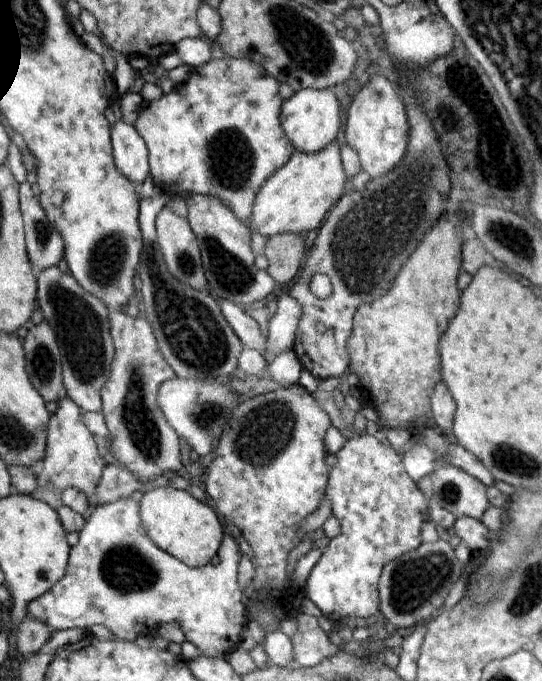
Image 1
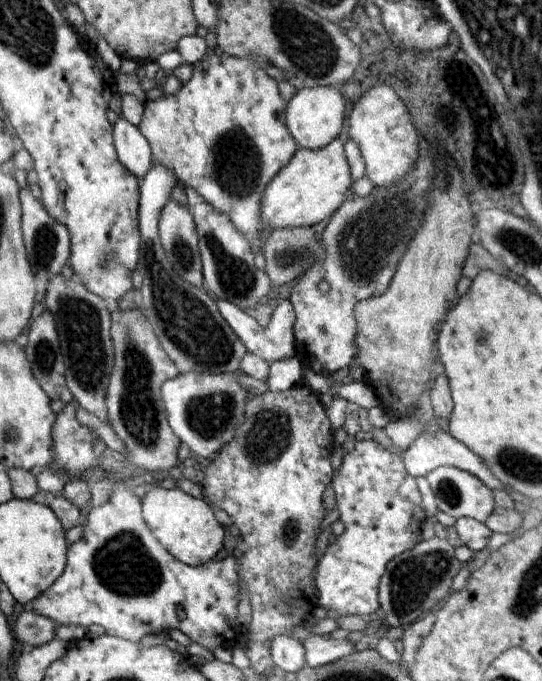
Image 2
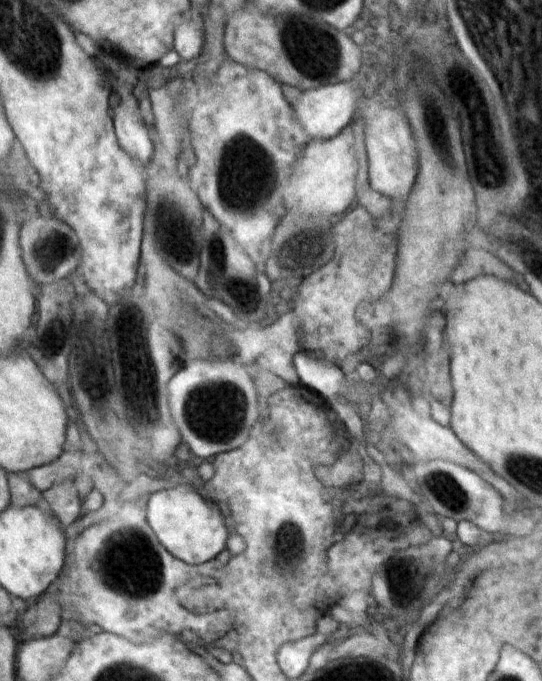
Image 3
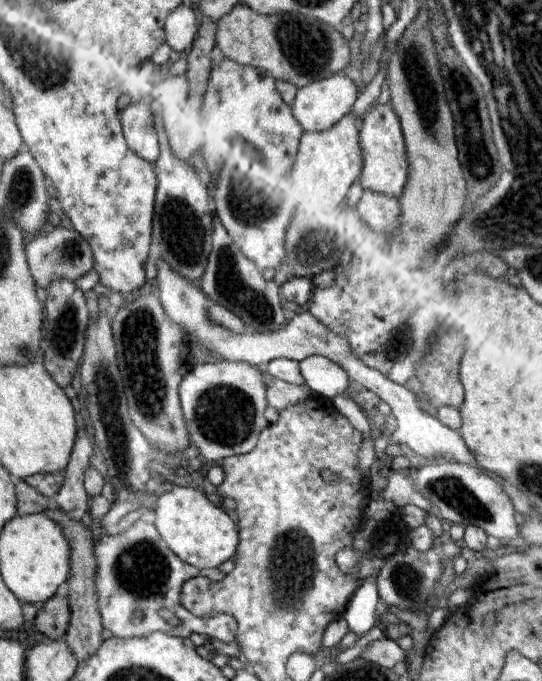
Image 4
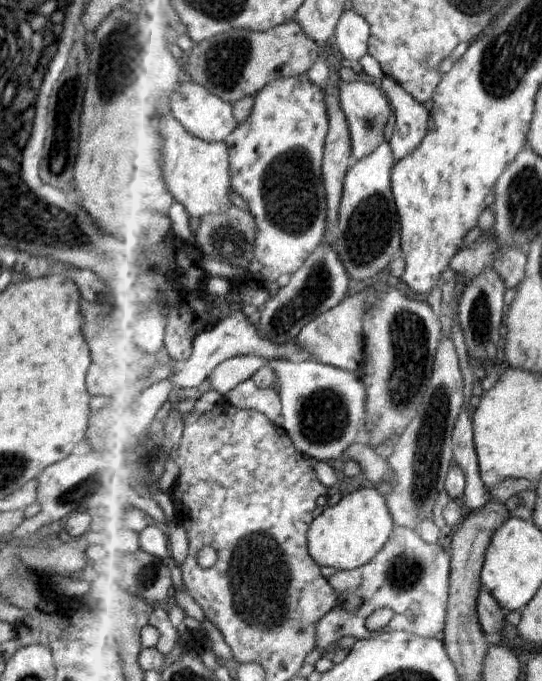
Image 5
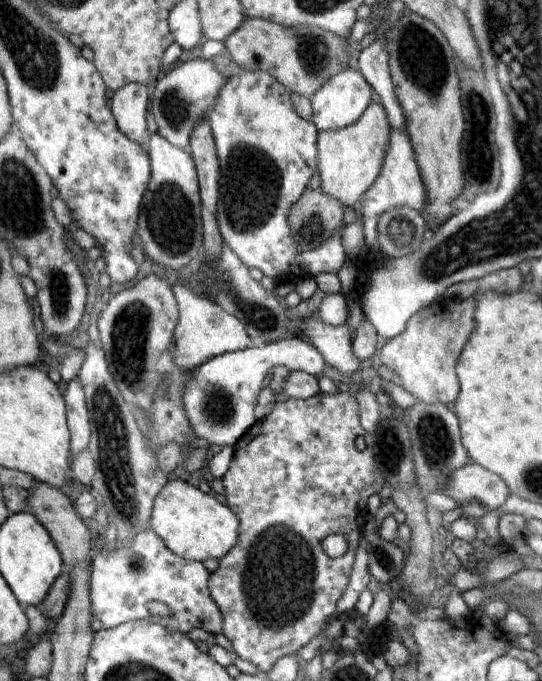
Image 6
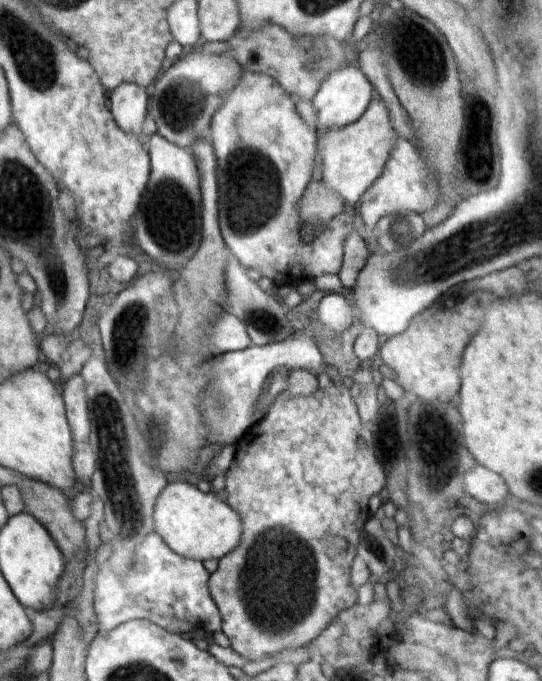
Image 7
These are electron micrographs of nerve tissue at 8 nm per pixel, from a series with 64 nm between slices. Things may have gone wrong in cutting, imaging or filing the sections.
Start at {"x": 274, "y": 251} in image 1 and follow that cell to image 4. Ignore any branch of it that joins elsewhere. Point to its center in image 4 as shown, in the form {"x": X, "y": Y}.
{"x": 315, "y": 241}

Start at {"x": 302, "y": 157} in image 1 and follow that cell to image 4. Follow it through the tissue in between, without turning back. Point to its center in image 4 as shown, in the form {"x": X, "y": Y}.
{"x": 327, "y": 163}

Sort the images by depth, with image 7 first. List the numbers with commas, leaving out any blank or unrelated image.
7, 6, 5, 4, 3, 2, 1

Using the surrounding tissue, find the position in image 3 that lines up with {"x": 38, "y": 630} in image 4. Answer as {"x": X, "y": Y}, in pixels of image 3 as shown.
{"x": 30, "y": 625}

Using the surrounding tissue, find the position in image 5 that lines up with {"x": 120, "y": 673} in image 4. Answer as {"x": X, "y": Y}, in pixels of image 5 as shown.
{"x": 428, "y": 676}

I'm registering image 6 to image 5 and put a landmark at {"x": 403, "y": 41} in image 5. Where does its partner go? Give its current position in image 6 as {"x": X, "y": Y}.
{"x": 137, "y": 33}

